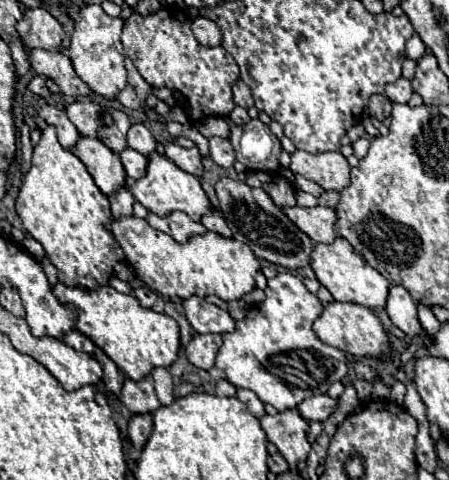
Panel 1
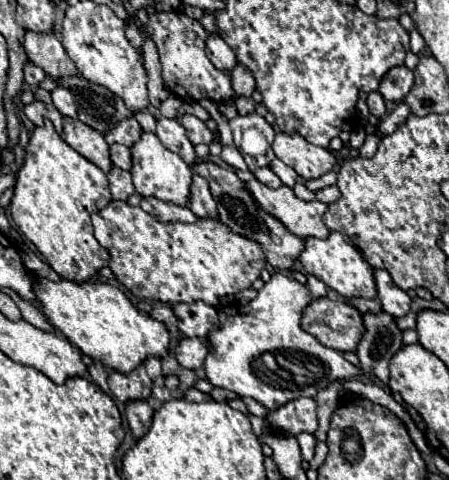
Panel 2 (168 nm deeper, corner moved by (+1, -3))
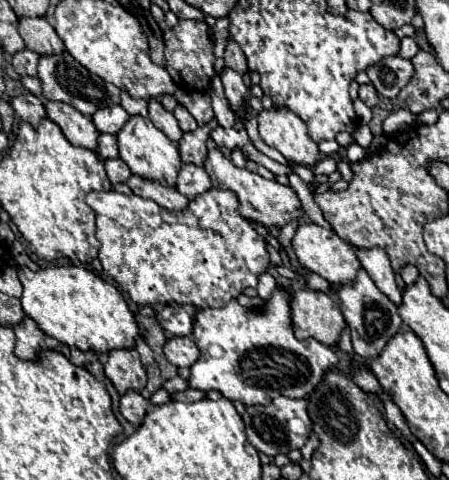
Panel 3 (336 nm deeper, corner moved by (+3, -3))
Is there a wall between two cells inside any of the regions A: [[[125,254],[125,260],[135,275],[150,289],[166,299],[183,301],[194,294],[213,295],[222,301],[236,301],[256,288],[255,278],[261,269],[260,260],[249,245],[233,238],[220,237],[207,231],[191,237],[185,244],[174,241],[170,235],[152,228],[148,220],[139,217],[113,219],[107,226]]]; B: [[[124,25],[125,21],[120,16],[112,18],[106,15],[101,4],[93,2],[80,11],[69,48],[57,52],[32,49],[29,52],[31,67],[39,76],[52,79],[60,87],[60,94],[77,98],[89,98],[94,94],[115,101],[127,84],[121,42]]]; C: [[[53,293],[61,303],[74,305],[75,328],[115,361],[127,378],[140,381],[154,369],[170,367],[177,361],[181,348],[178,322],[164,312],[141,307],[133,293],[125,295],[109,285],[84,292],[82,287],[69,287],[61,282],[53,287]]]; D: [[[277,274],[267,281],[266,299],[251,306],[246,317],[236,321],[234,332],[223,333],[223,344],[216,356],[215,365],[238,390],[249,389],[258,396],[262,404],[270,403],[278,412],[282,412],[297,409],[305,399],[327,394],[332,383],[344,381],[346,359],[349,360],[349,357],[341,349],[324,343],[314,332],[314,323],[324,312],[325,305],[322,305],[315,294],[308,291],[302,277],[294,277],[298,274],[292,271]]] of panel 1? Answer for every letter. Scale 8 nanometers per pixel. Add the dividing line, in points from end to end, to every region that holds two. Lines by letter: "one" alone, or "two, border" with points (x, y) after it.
A: one
B: two, border (66, 49), (65, 51), (73, 66), (73, 70), (92, 93)
C: one
D: one

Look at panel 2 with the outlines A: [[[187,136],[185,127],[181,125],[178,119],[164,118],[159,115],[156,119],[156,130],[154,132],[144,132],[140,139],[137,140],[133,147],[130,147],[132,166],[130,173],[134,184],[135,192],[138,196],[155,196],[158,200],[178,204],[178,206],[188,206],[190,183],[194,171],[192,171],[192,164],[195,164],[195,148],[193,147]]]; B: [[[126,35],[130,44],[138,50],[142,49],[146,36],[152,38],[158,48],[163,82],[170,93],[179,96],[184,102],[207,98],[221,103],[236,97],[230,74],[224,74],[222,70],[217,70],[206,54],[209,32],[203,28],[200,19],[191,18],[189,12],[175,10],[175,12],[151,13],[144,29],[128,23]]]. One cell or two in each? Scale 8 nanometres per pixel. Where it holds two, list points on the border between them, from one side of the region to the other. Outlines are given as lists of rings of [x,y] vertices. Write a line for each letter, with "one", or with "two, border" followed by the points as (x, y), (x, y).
A: two, border (154, 132), (164, 145), (177, 153), (190, 166)
B: one

